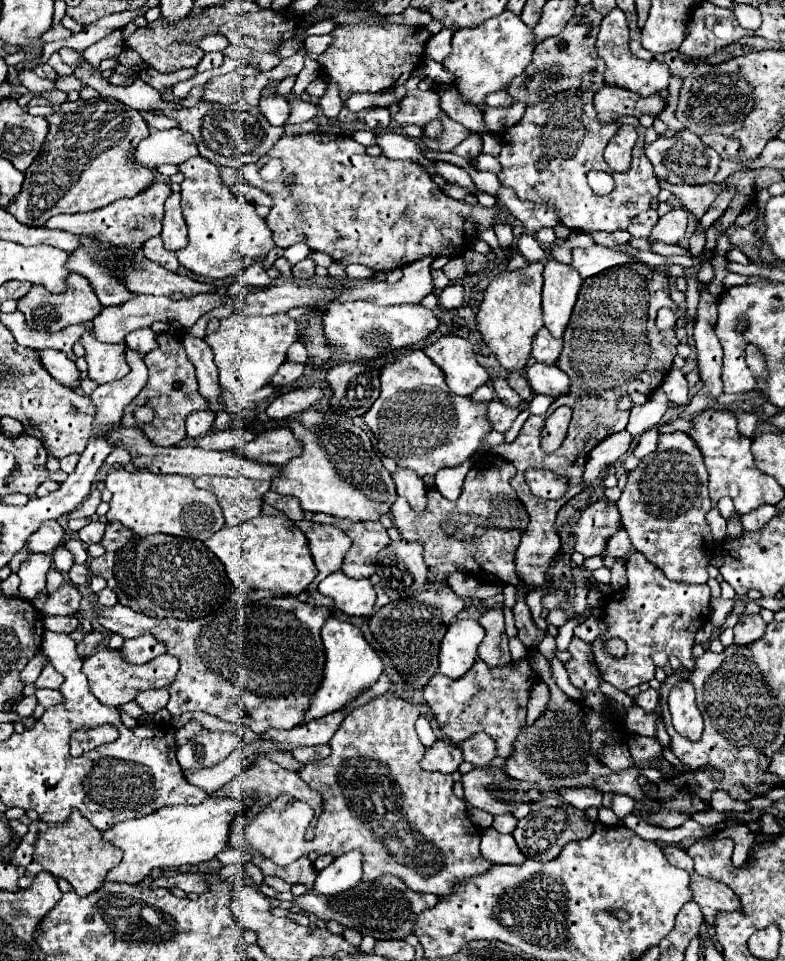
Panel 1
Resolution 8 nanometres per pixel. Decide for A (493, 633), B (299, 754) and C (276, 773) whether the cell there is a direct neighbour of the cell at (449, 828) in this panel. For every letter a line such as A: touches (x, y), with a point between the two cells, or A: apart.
A: apart
B: touches (320, 759)
C: touches (312, 789)

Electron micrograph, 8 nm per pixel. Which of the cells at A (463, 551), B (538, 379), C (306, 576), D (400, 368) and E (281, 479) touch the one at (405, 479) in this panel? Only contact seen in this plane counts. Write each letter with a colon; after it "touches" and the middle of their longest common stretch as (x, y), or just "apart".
A: touches (426, 506)
B: apart
C: apart
D: touches (411, 470)
E: touches (394, 484)

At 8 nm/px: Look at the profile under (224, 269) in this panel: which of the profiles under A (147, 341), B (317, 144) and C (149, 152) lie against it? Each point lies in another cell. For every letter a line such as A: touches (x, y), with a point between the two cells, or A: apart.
A: apart
B: touches (270, 231)
C: touches (188, 159)

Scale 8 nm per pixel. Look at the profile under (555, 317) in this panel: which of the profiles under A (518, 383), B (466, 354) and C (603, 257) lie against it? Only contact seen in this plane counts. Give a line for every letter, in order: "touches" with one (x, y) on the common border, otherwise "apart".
A: apart
B: apart
C: touches (577, 271)

